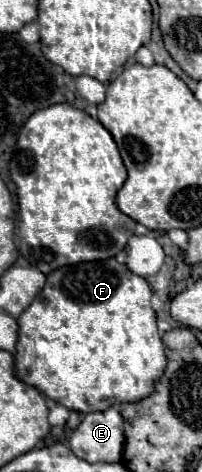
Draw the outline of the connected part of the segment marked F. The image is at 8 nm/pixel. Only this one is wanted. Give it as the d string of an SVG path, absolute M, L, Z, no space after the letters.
M115 257L105 261L89 261L67 265L51 271L43 291L17 317L17 377L37 387L49 399L63 403L79 413L89 413L91 401L109 399L111 403L135 403L155 391L155 383L165 371L165 347L157 329L155 311L151 307L149 283L129 271Z

